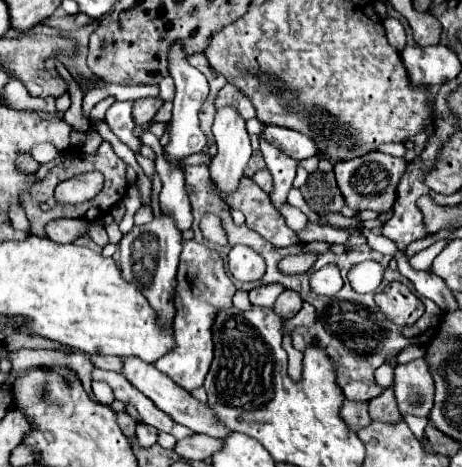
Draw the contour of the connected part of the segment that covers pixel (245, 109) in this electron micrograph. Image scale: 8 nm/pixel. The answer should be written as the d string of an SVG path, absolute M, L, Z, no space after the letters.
M229 83L219 91L215 105L217 107L219 105L233 105L243 115L243 119L253 119L255 117L255 107L249 101L249 97L245 97L237 87L233 87Z

